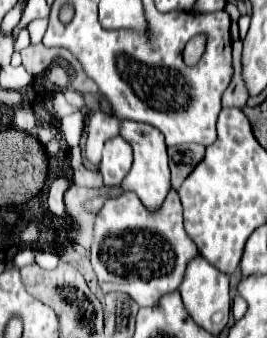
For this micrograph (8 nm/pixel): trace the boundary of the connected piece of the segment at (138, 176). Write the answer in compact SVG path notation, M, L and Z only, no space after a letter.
M123 121L121 125L121 135L131 143L133 147L133 167L123 179L121 187L125 191L135 191L137 197L143 201L143 205L151 211L157 213L171 191L171 171L169 171L169 161L167 161L167 147L163 141L163 133L155 129L153 125L147 123L137 123L137 121Z

